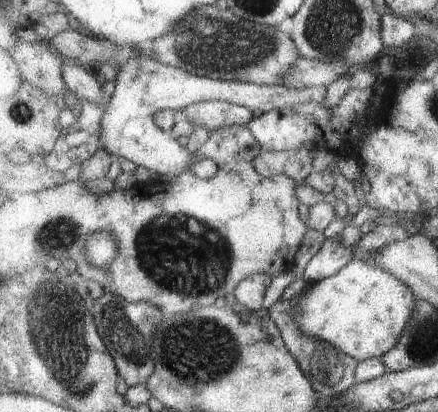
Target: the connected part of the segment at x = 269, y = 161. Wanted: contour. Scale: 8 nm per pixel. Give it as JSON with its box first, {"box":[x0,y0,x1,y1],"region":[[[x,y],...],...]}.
{"box":[255,146,314,185],"region":[[[306,146],[284,151],[262,150],[255,165],[265,177],[284,174],[300,185],[313,172],[314,152]]]}

